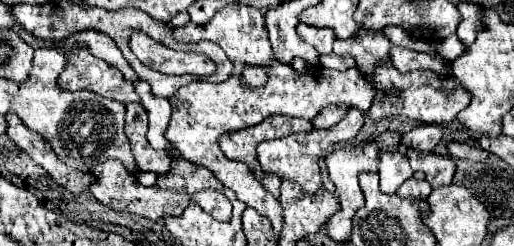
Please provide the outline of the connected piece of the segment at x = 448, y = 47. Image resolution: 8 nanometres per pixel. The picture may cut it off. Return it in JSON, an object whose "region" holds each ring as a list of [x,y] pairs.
{"region":[[[452,35],[452,37],[446,37],[442,43],[438,43],[438,45],[436,45],[436,51],[438,51],[444,59],[454,61],[456,57],[460,57],[460,55],[464,53],[464,43],[462,43],[456,35]]]}

